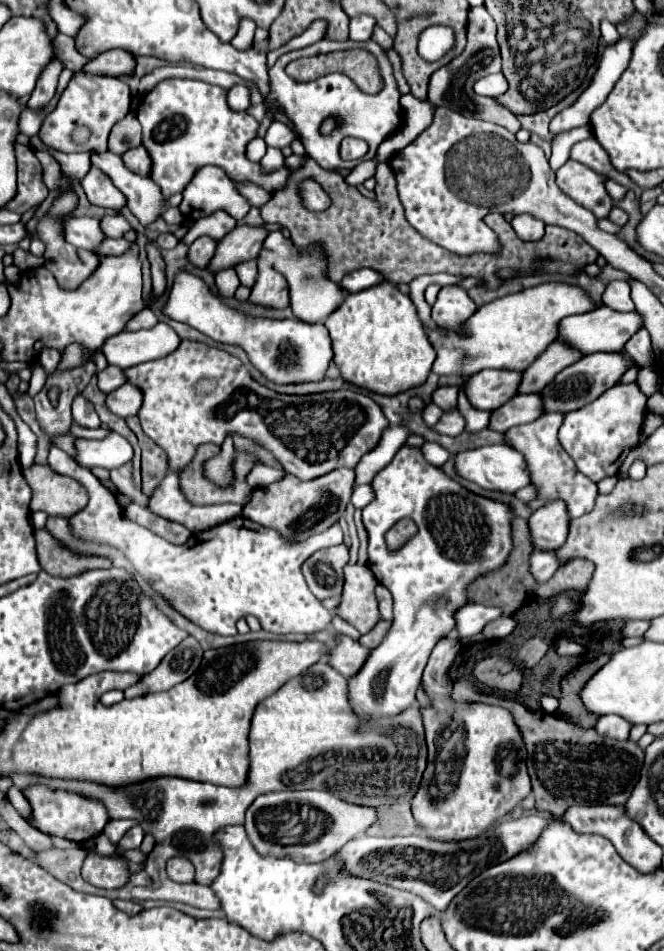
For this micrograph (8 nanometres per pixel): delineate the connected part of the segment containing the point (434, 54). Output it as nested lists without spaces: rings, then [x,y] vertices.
[[[429,26],[419,38],[419,56],[427,62],[441,60],[451,48],[455,48],[455,32],[449,26]]]

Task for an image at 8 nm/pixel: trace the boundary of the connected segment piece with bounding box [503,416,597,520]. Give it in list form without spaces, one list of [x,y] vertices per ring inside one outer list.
[[[541,416],[535,422],[511,428],[509,432],[505,432],[503,438],[507,446],[515,448],[517,452],[523,452],[527,470],[531,474],[531,484],[537,488],[537,498],[545,502],[563,500],[567,504],[567,514],[573,520],[591,512],[597,498],[597,486],[575,468],[573,460],[561,448],[557,440],[557,430],[561,422],[563,422],[563,416]]]

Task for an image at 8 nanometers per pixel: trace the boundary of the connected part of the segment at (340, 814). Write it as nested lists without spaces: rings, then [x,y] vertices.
[[[281,790],[281,792],[269,792],[255,798],[255,804],[251,804],[245,812],[245,832],[253,848],[261,856],[273,856],[273,858],[289,858],[295,862],[323,862],[335,852],[339,852],[351,838],[365,834],[365,830],[375,822],[375,810],[355,804],[345,804],[343,800],[331,796],[331,792],[323,790]]]

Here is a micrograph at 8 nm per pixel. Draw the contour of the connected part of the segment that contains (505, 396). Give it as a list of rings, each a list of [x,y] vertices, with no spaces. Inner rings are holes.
[[[483,370],[469,376],[463,386],[463,394],[477,410],[495,410],[515,396],[521,372],[509,370]]]

